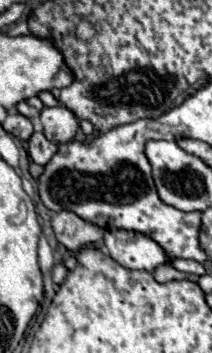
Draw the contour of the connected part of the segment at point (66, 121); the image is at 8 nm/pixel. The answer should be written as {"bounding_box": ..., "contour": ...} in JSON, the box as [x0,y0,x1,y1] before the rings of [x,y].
{"bounding_box":[40,106,78,144],"contour":[[[64,106],[44,108],[40,114],[40,122],[44,128],[44,136],[54,144],[64,144],[72,140],[78,130],[76,116]]]}

